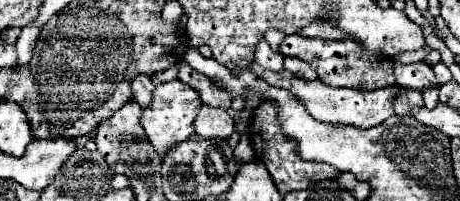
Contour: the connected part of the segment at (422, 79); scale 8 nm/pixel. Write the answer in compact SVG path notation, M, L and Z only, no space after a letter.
M394 61L394 75L396 75L396 85L404 89L418 89L424 91L424 87L440 87L436 81L432 67L426 63L410 63L402 65Z

